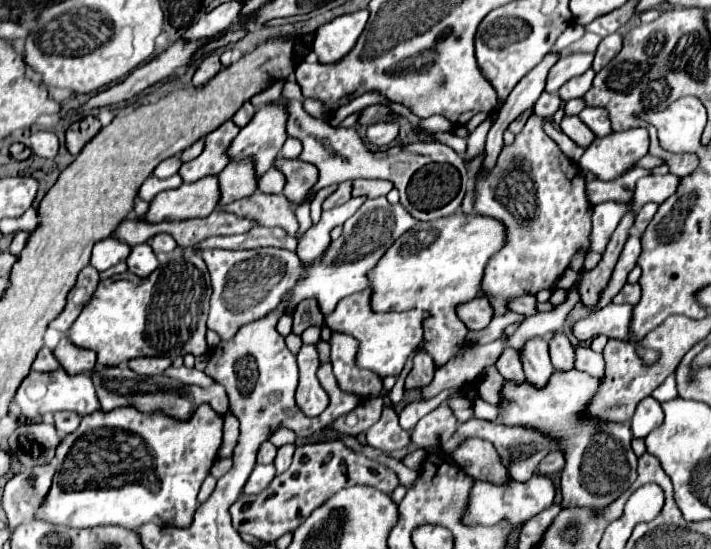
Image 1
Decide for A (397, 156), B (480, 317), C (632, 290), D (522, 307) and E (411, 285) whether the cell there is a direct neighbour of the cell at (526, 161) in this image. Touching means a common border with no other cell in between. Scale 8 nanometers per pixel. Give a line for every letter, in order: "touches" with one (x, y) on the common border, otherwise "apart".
A: touches (468, 171)
B: touches (488, 302)
C: apart
D: touches (518, 297)
E: touches (497, 250)

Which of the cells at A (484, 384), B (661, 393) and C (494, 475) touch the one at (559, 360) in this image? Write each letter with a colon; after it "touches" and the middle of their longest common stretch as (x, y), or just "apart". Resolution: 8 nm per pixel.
A: apart
B: apart
C: apart

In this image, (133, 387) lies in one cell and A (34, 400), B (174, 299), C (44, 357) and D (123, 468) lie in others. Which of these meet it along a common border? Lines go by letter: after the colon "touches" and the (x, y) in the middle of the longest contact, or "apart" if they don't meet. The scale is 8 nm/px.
A: touches (95, 391)
B: touches (111, 365)
C: apart
D: touches (164, 411)

